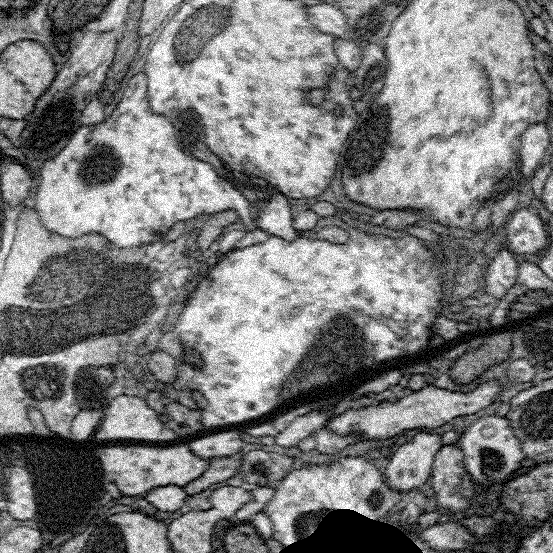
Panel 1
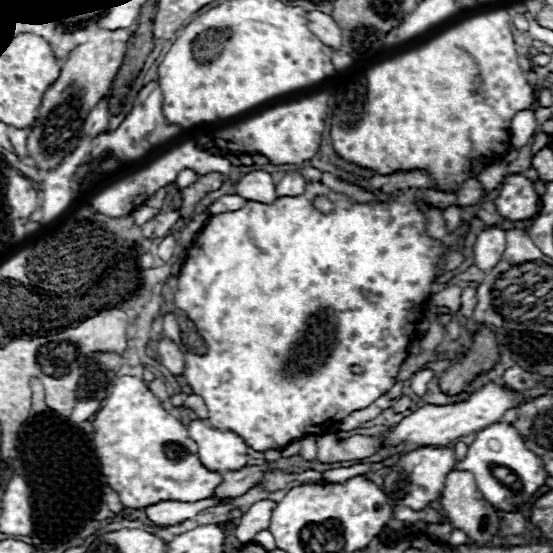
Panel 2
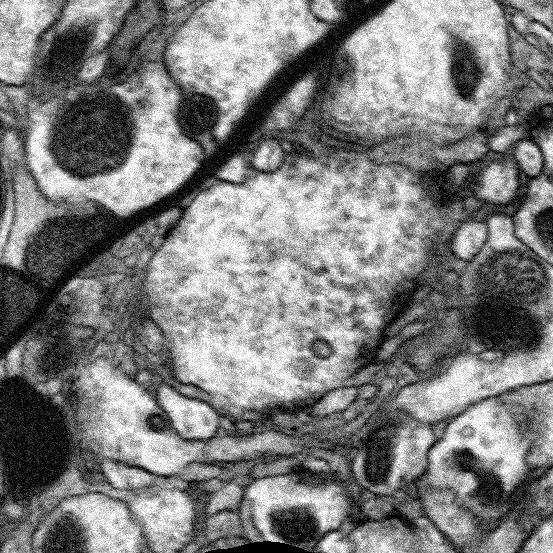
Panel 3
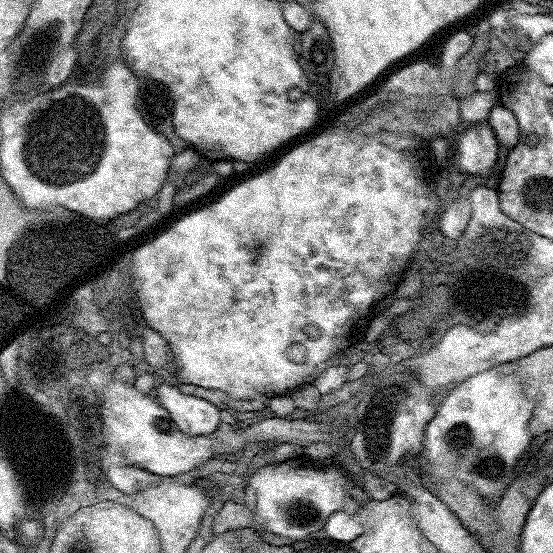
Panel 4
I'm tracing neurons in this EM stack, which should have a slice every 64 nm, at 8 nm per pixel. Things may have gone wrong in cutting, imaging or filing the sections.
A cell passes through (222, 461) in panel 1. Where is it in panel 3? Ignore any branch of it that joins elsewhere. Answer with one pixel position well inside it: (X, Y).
(227, 449)

